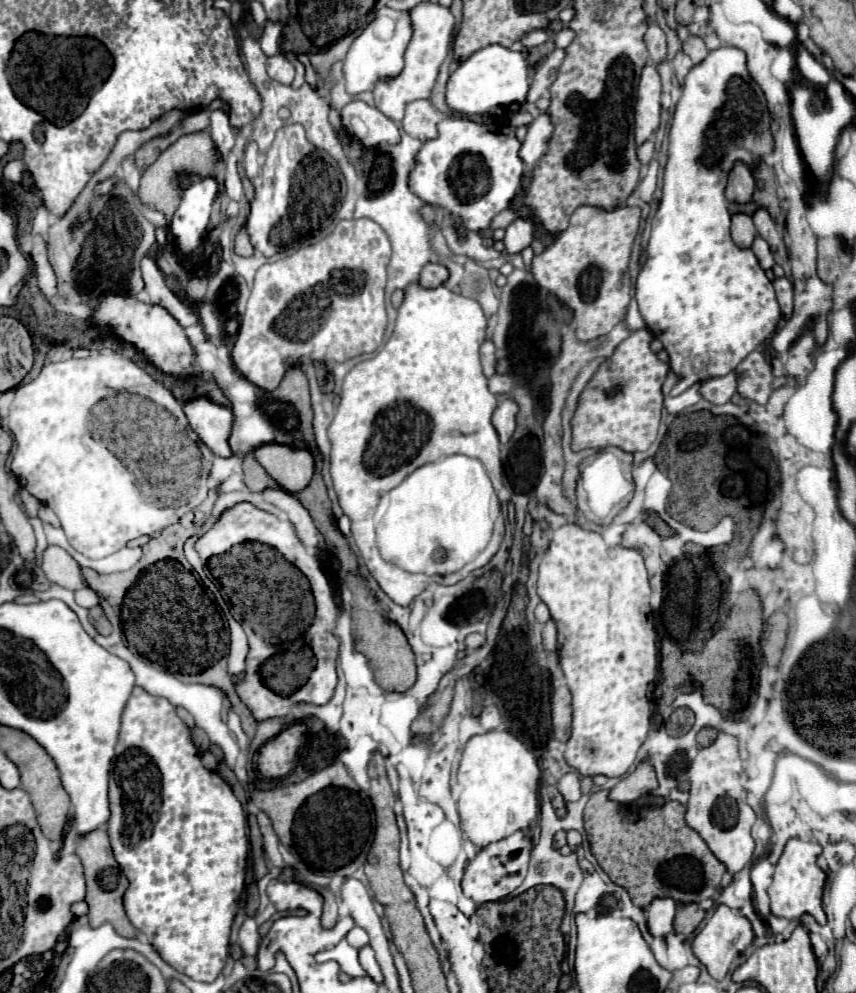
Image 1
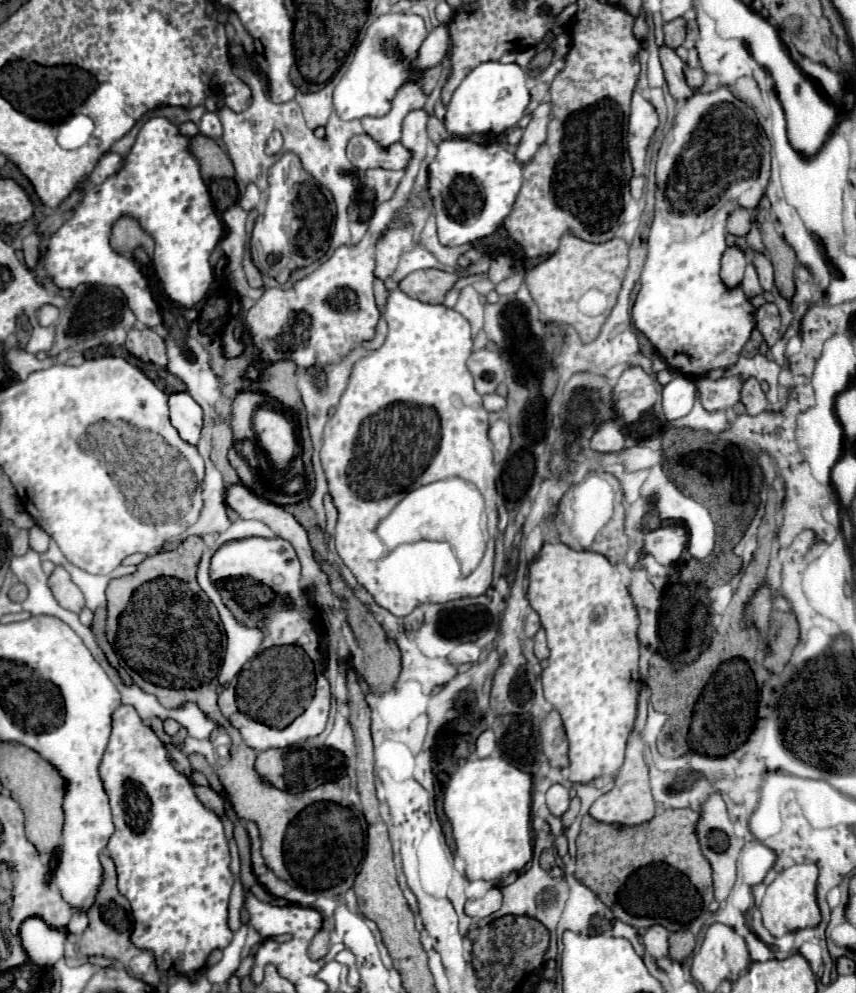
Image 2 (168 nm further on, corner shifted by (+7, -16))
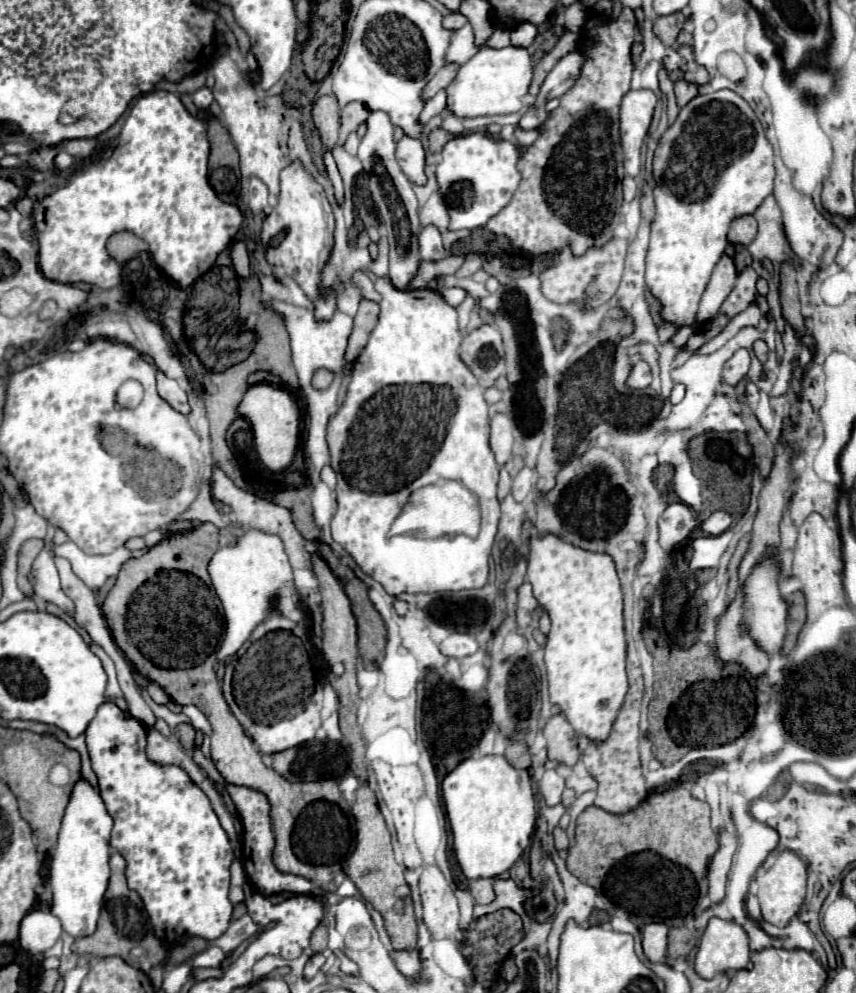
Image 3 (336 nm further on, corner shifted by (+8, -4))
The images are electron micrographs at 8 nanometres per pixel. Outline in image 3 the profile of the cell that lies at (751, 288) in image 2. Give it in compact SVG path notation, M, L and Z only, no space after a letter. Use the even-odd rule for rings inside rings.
M746 268L740 276L738 282L734 286L734 290L730 292L730 296L724 300L720 312L726 314L728 318L734 318L736 314L740 314L742 310L746 310L750 306L750 302L754 302L756 298L756 280L758 274L754 272L754 268Z

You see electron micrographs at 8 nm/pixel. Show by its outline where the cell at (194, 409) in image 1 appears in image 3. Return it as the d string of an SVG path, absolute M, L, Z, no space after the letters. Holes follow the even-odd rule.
M160 370L156 372L156 380L158 380L158 394L178 412L188 414L190 406L188 406L188 398L186 392L180 388L180 384L168 376L164 376Z

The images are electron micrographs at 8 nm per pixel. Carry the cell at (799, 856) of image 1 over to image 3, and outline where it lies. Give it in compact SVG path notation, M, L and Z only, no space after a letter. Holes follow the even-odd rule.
M784 850L778 854L776 864L764 872L764 876L756 878L760 888L758 888L758 900L762 906L762 918L778 928L784 928L794 914L798 914L804 896L806 896L806 862L802 862L792 850Z

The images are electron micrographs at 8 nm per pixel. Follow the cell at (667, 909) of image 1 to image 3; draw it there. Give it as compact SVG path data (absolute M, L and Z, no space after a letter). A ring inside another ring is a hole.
M648 924L642 932L642 946L644 954L652 964L666 960L666 938L668 926L666 924Z

